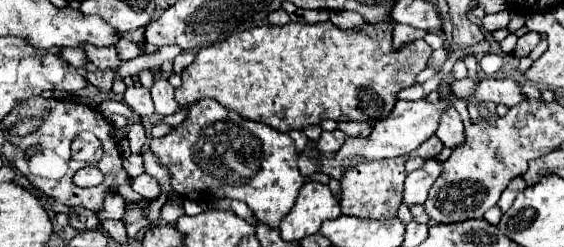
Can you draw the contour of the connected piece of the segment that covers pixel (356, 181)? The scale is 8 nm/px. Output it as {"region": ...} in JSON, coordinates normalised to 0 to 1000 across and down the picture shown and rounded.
{"region":[[[766,551],[762,567],[755,567],[745,599],[738,599],[734,615],[720,623],[720,632],[706,632],[706,640],[691,640],[691,648],[674,648],[674,656],[638,656],[628,680],[617,680],[603,729],[603,842],[606,866],[624,866],[624,874],[638,874],[638,883],[663,883],[663,891],[681,891],[681,883],[695,883],[702,874],[702,850],[713,818],[713,761],[716,761],[716,729],[720,729],[720,696],[716,696],[716,656],[730,632],[752,632],[752,640],[766,640],[773,623],[780,623],[784,607],[784,575],[777,567],[777,551]]]}

